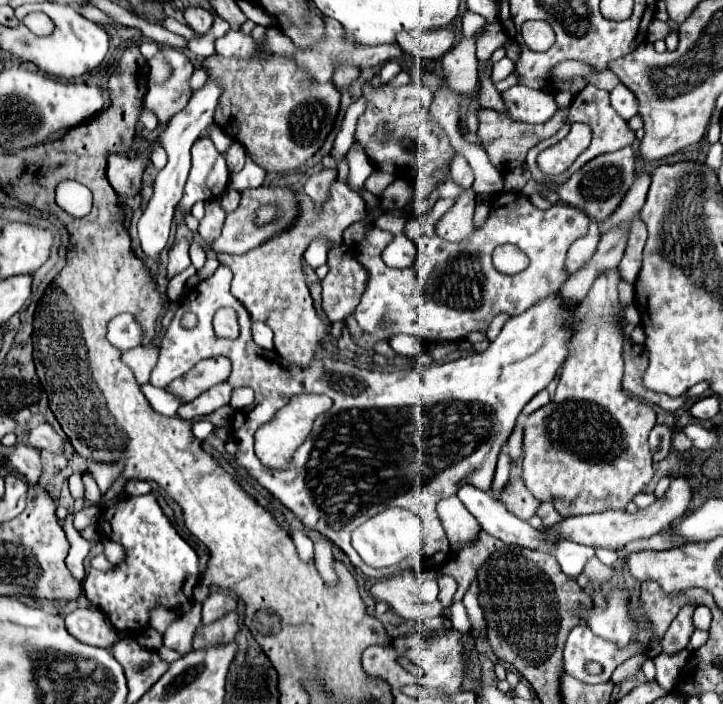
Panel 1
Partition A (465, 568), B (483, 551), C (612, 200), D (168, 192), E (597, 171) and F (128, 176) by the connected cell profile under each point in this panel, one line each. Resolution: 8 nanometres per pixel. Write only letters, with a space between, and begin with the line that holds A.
A B
C E
D
F

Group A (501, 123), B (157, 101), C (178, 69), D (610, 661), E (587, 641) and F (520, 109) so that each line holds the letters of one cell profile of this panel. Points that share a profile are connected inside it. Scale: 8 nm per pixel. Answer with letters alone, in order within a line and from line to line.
A
B C
D E
F

